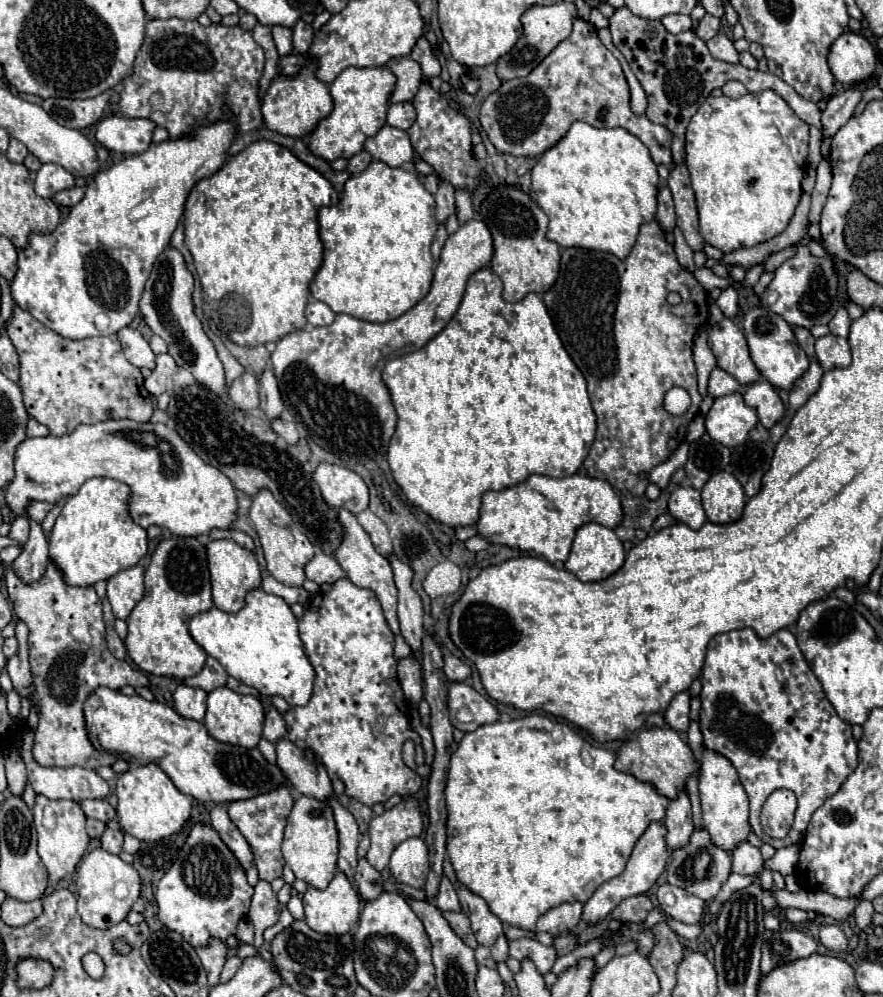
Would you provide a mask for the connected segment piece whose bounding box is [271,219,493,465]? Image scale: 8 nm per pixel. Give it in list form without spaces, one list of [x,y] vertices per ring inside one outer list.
[[[471,219],[463,223],[459,231],[447,239],[441,251],[439,265],[435,267],[431,291],[401,317],[393,321],[385,321],[385,323],[371,323],[371,321],[363,321],[351,315],[337,315],[337,319],[327,327],[299,329],[299,331],[285,335],[277,343],[275,351],[271,353],[271,369],[277,377],[287,417],[293,419],[313,443],[337,455],[345,463],[353,461],[353,463],[363,465],[367,461],[379,463],[381,459],[385,459],[389,441],[395,433],[397,413],[391,403],[391,395],[381,381],[383,365],[395,357],[421,349],[429,339],[433,339],[451,321],[451,317],[459,309],[467,279],[477,269],[487,267],[491,263],[491,257],[493,257],[493,237],[489,233],[489,227],[485,225],[485,221]]]

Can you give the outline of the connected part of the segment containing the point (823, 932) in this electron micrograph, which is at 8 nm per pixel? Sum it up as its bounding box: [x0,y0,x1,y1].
[819,925,847,953]

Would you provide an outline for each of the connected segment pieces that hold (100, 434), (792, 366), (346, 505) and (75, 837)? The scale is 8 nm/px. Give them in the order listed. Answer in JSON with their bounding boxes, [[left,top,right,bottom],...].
[[5,419,237,537],[743,307,809,391],[313,463,369,515],[35,795,89,885]]

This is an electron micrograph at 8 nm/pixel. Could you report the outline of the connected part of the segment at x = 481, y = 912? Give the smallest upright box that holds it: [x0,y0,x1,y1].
[457,885,503,947]

